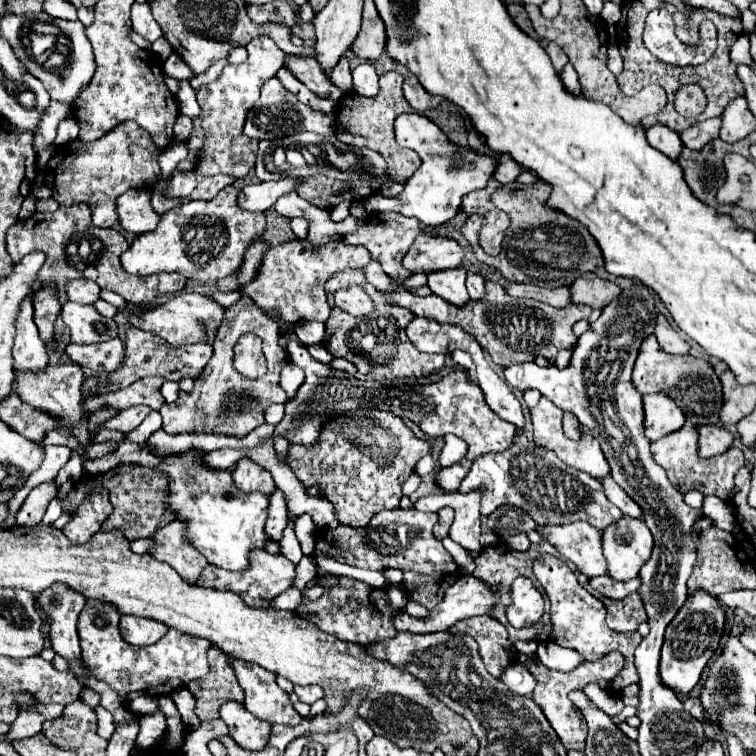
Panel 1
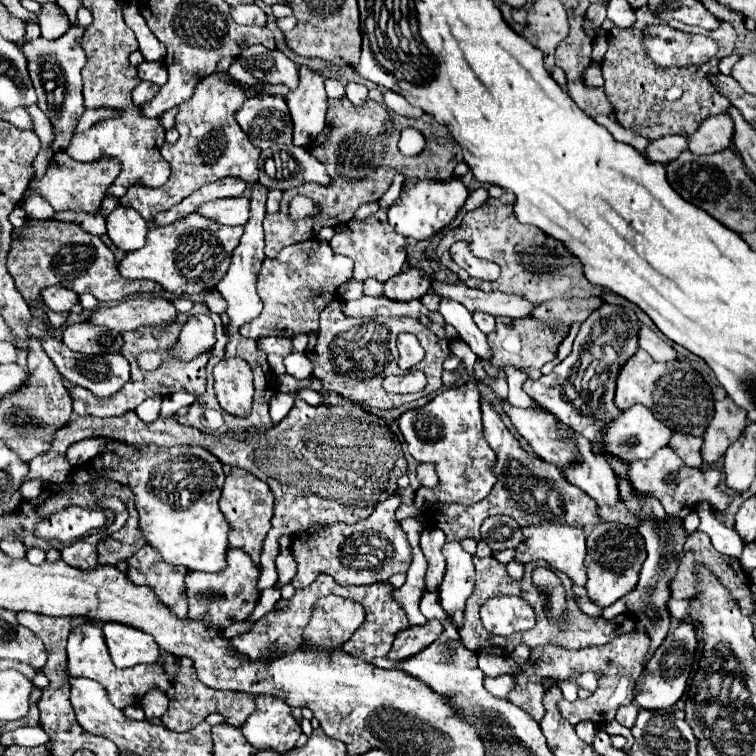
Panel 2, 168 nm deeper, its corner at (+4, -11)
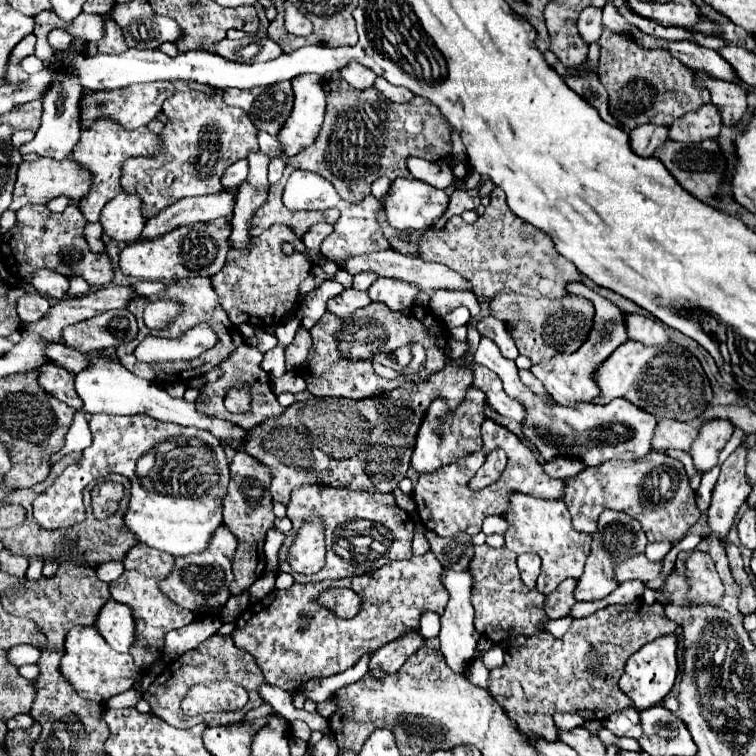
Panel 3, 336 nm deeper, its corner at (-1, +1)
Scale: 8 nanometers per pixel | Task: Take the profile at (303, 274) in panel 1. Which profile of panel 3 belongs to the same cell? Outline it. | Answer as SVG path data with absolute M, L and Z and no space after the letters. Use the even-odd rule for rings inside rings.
M273 224L269 230L265 230L259 238L255 238L247 250L231 248L227 252L227 264L221 272L217 272L211 280L219 294L219 302L223 310L227 310L229 320L239 324L255 324L263 328L277 326L285 320L295 308L299 298L299 282L305 280L311 272L311 262L301 254L295 252L291 256L283 256L281 244L291 242L297 250L303 250L301 238L297 238L287 226Z

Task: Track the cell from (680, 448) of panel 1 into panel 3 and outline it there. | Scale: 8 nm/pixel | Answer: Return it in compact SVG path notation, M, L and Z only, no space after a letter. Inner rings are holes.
M651 450L647 462L643 460L609 460L595 468L585 468L579 476L565 480L567 488L563 502L573 520L573 528L593 534L599 514L603 510L627 512L639 520L649 542L677 544L685 538L687 530L699 520L701 512L695 506L695 492L689 488L689 478L681 462ZM647 466L647 470L645 470Z

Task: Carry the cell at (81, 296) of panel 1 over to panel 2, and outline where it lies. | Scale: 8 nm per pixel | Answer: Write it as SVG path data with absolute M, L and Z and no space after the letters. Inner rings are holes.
M50 286L42 290L42 300L52 312L70 312L78 304L78 294L62 286Z

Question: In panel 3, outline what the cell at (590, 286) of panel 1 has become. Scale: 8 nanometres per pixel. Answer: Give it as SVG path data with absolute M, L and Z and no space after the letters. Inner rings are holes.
M509 292L491 298L489 314L505 322L511 338L517 344L519 354L527 356L533 364L539 364L541 360L551 360L557 354L577 352L583 340L587 340L587 332L591 330L591 320L595 310L587 298L575 294L567 294L559 300L547 300L547 298L539 300Z

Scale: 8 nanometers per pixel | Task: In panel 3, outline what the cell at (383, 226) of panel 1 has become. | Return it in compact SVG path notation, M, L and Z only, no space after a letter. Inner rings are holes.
M367 196L365 200L361 200L359 204L349 204L345 200L341 200L337 204L341 218L333 224L333 232L321 242L321 252L325 256L331 256L331 260L341 262L351 254L367 254L367 252L377 252L377 250L387 250L389 242L383 238L383 232L375 220L375 212L377 208L381 208L381 200Z

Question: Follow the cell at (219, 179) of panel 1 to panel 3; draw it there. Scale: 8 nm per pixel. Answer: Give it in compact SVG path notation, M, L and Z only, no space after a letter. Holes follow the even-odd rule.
M237 160L235 164L231 164L227 170L225 170L225 174L223 174L223 186L227 188L227 190L231 190L231 192L235 192L237 188L239 188L239 184L243 184L243 180L247 178L247 170L249 170L249 166L247 166L247 160Z

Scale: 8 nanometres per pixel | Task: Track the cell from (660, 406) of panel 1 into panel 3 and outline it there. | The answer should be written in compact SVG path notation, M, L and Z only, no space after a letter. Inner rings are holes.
M481 338L481 344L475 352L475 362L493 370L501 382L505 392L519 400L525 408L525 420L521 424L523 436L529 444L537 448L543 460L553 460L555 456L571 456L573 460L583 460L587 466L597 466L607 460L633 460L641 458L651 452L651 436L655 430L655 416L635 408L631 402L617 398L605 406L595 404L575 404L575 406L561 406L551 402L547 396L539 396L527 386L521 384L517 376L517 366L513 360L501 356L499 348L493 340Z

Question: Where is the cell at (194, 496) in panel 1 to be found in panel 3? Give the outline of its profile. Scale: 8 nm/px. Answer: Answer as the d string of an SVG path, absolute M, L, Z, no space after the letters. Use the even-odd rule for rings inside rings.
M93 414L89 420L89 428L93 432L93 446L85 448L81 460L67 466L63 474L57 476L55 482L47 490L43 490L33 502L33 516L41 524L41 528L57 530L57 528L69 528L73 524L83 522L86 511L81 490L95 478L101 478L109 472L119 472L131 482L131 498L129 498L129 508L125 512L125 526L139 538L139 542L153 546L157 550L163 550L171 556L203 552L213 532L223 524L221 500L229 484L229 466L219 440L199 428L165 424L143 414L135 414L135 416Z

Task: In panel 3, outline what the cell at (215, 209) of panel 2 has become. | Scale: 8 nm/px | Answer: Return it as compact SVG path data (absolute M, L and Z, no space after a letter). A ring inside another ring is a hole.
M223 190L211 196L195 196L195 198L177 200L175 204L163 208L159 216L145 222L145 228L139 240L155 240L181 226L231 216L233 204L235 204L235 192L231 190Z

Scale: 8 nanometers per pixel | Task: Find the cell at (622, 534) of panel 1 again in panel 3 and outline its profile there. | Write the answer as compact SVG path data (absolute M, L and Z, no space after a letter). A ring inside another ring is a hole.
M605 510L599 518L597 532L593 534L593 546L591 546L591 554L587 558L587 564L585 564L585 572L577 580L575 600L585 602L585 600L599 600L599 598L609 596L619 586L613 578L613 564L645 552L645 546L647 546L647 538L645 538L645 534L635 518L627 516L625 512Z

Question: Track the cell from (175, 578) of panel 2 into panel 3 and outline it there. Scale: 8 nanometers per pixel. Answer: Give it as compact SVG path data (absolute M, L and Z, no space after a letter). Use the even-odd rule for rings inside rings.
M135 544L127 552L123 566L125 566L123 574L115 582L109 582L111 598L117 600L119 604L125 604L131 608L135 628L137 628L135 630L135 638L137 638L135 648L157 648L159 652L163 652L165 634L171 630L183 628L195 620L195 612L187 612L185 608L179 608L171 600L167 600L167 596L163 596L163 592L159 590L161 578L165 578L173 566L173 556L167 552L149 548L147 544Z

